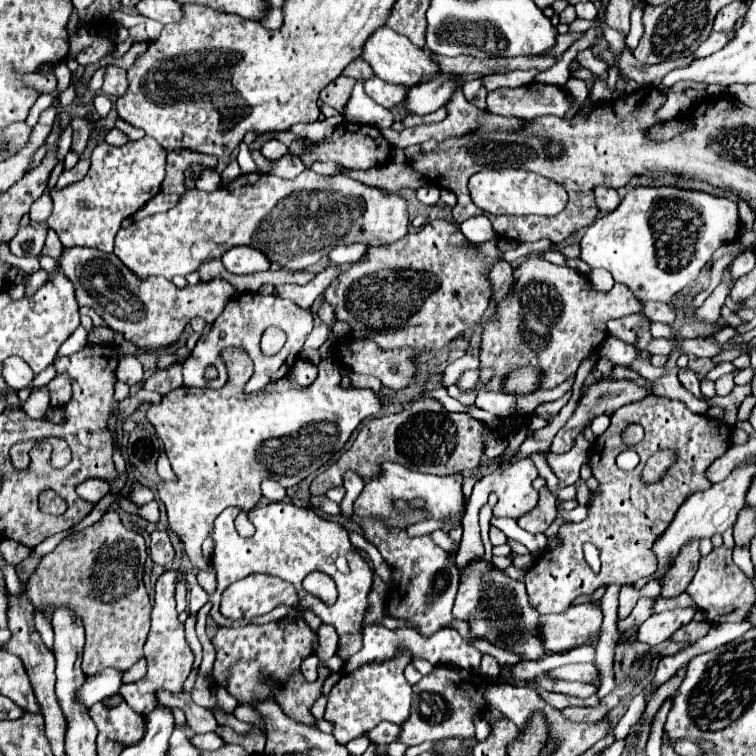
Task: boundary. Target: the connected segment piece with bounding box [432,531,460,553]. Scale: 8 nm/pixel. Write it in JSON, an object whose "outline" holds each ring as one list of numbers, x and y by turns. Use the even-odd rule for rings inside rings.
{"outline":[[434,531,434,533,432,533,432,539,436,539,436,543,438,543,440,547,444,547,446,551,458,553,458,549,460,549,460,543,458,543,458,541,454,541,454,539,450,537,450,533,444,533,444,531]]}

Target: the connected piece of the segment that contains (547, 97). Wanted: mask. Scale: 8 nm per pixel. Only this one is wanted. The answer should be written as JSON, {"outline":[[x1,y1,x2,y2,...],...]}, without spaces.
{"outline":[[530,83,518,89,496,89,488,93,488,111,520,119,536,119,540,115,560,115,570,109,572,101,562,87]]}

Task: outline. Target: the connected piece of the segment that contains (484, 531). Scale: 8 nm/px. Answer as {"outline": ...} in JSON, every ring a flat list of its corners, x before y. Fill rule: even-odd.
{"outline":[[488,504,483,506,479,512,479,525,480,525,480,534,481,539,484,545,485,555,484,558,487,561,491,561,492,555,492,547,493,545,489,539,489,529,490,529,490,519,492,517,492,507]]}

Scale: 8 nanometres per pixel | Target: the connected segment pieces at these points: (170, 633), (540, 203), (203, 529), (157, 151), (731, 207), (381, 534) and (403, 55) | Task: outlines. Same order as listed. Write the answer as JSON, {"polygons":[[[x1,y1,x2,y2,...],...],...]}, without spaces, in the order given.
{"polygons":[[[166,571,156,579,154,609,152,609,152,631,150,631,148,641,144,645,144,659,146,659,148,671,140,681,120,687,122,699,140,715,146,715,148,711,152,711,158,705,156,697,154,697,154,693,158,689,168,689,172,693,180,693,186,677,190,675,192,663,194,663,194,653,186,643,184,623,178,621,178,611,176,611,176,601,174,601,174,587,176,587,178,577,180,577,178,571]],[[483,169,468,182,471,199,492,215,556,215,568,203,566,191,556,181,522,169]],[[224,349,220,353,226,369,228,369,228,381,222,389,198,389,198,387,178,387,178,389,172,389,168,391,166,395,162,395,160,403,158,405,152,405,148,411,146,411,146,419,152,423,152,427,156,429,156,433,160,435,160,439,164,439,164,447,166,447,166,455,170,459,170,463,174,465,174,471,176,471,176,477,178,481,176,483,170,483,170,481,162,481,158,483,158,493,160,493,160,499,162,503,166,505,166,511,168,511,168,521,170,521,170,531,176,533,182,541,184,541,184,551,186,555,190,557,190,561,196,565,196,569,204,569,204,571,210,571,212,573,212,565,202,557,202,543,204,539,210,537,212,533,212,527,214,527,214,521,216,517,226,509,226,507,238,507,242,511,250,511,258,501,260,501,260,483,262,479,266,479,268,475,272,475,274,479,280,479,280,483,284,487,294,487,298,485,302,479,306,479,308,475,312,475,314,471,318,471,324,463,328,463,334,455,334,449,342,449,344,443,350,439,352,431,358,427,358,423,362,419,366,419,368,415,378,415,382,411,382,403,380,403,380,397,378,393,374,393,372,389,352,389,352,387,342,387,340,385,340,371,338,371,338,363,336,359,330,355,322,361,320,369,318,369,318,379,314,381,314,385,310,387,301,388,296,382,286,381,286,379,280,379,280,381,272,381,268,383,264,389,260,389,258,393,244,393,244,383,252,377,252,359,246,355,244,349]],[[144,137,128,141,122,147,98,143,92,151,92,165,84,179,66,185,64,189,52,187,52,215,48,227,54,229,64,247,92,247,102,253,112,253,114,237,124,219,142,209,158,191,164,181,166,153,152,139]],[[636,187,626,193,618,209,598,217,586,229,580,241,580,257,590,267,610,271,614,281,628,285,638,299,668,303,672,295,688,289,698,279,702,267,718,247,736,241,738,229,740,225,734,201,700,191,680,191,676,187]],[[352,515,352,521,358,523,364,531,364,537,378,547,384,561,392,569,392,581,394,581,394,593,392,601,388,605,390,615,398,619,412,621,418,627,418,633,424,637,432,637,444,623,452,619,452,605,458,591,460,573,454,557,440,549,430,535,422,537,408,537,406,529,390,529,384,525,380,517,356,517]],[[380,27,364,45,364,55,362,59,366,59,370,63,370,67,374,69,374,75,380,77,382,81,394,83,394,85,404,85,404,87,416,87,420,85,426,77,432,77,436,73,440,73,438,63,420,47,416,47,408,37,394,33,390,27]]]}

